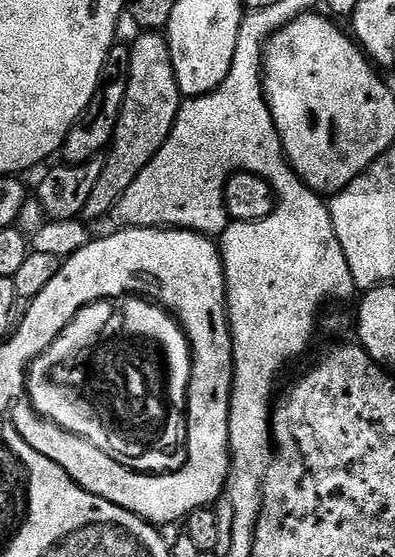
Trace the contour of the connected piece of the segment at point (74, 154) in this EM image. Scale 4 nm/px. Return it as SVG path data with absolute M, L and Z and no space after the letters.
M115 45L110 48L104 61L104 69L100 73L100 81L88 109L76 121L76 125L68 133L60 152L63 164L75 167L99 158L109 148L114 139L116 121L120 117L120 109L124 105L124 93L128 85L128 69L130 68L129 46Z

